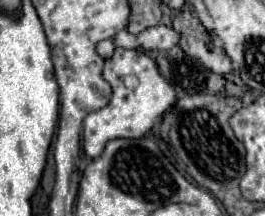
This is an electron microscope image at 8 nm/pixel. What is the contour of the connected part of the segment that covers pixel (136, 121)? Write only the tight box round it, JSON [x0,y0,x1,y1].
[83,47,175,159]

